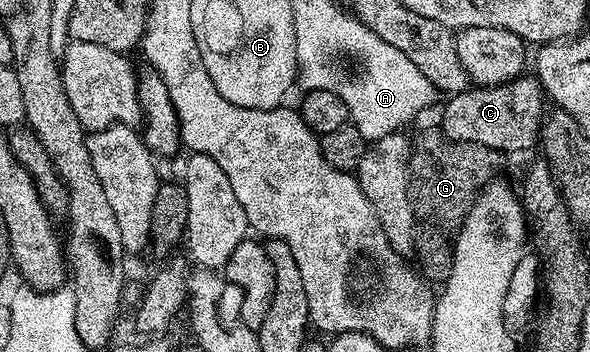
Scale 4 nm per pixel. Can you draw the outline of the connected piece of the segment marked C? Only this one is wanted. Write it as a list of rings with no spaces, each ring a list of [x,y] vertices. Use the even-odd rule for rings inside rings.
[[[520,75],[503,85],[490,87],[472,87],[463,93],[457,93],[446,98],[447,106],[443,109],[443,136],[451,141],[466,141],[468,145],[484,145],[490,149],[498,149],[504,155],[519,153],[522,149],[536,148],[541,137],[541,130],[545,120],[545,92],[538,76]]]

